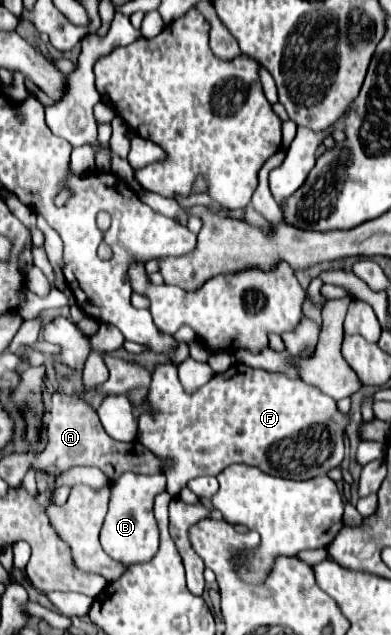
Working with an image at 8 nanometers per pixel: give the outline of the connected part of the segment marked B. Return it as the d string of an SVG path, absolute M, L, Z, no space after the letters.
M124 473L111 488L109 512L105 516L105 524L101 530L101 546L103 550L117 562L125 566L141 564L151 560L159 548L159 530L153 518L153 498L165 490L163 474Z

